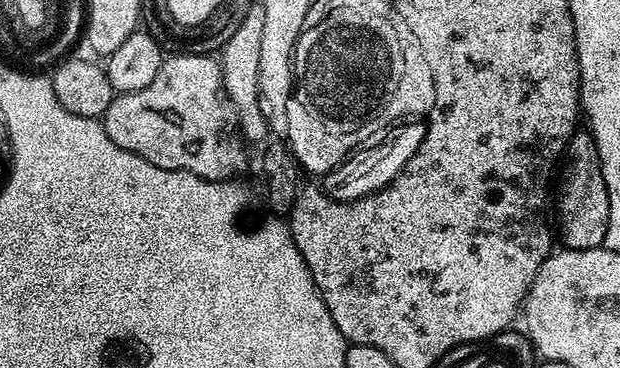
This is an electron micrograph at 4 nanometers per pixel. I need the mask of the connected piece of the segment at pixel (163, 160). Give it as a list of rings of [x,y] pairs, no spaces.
[[[212,55],[165,56],[150,87],[113,96],[102,124],[118,147],[154,163],[154,167],[190,171],[207,181],[231,181],[248,169],[245,142],[232,137],[234,110],[224,92],[224,71]]]

